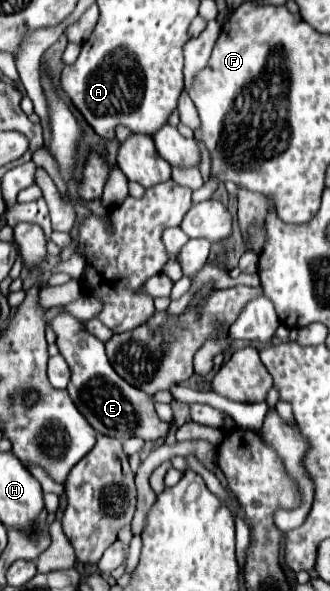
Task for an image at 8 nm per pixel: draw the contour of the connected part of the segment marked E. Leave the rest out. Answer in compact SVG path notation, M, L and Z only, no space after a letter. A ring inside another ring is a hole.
M60 313L58 317L54 317L50 325L58 335L56 345L60 349L60 355L66 359L72 371L68 393L70 397L76 397L78 411L96 429L96 433L126 439L128 429L134 429L134 435L142 437L144 441L156 441L168 433L168 423L158 419L152 397L130 387L120 375L116 375L110 361L106 359L104 343L100 339L96 339L88 331L82 331L80 321L68 313Z

